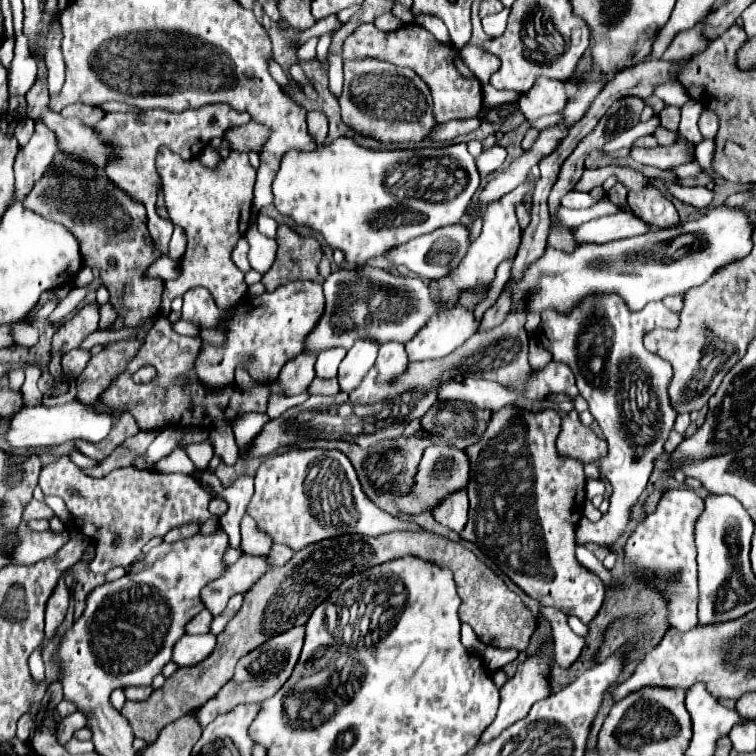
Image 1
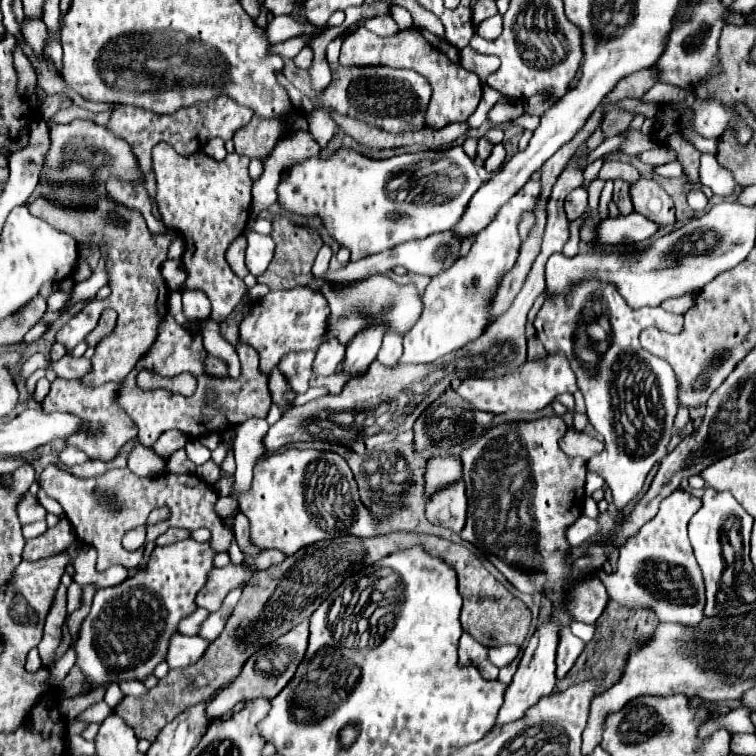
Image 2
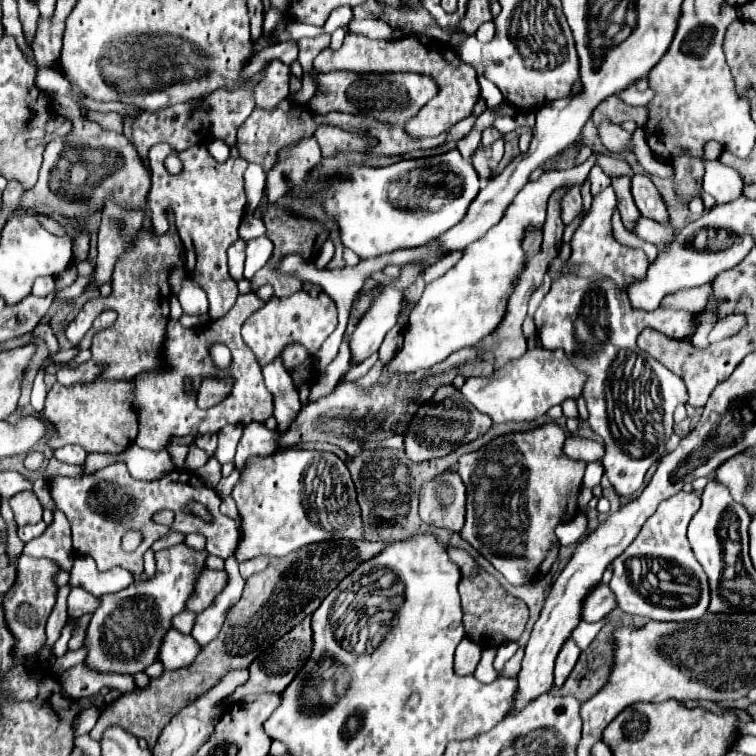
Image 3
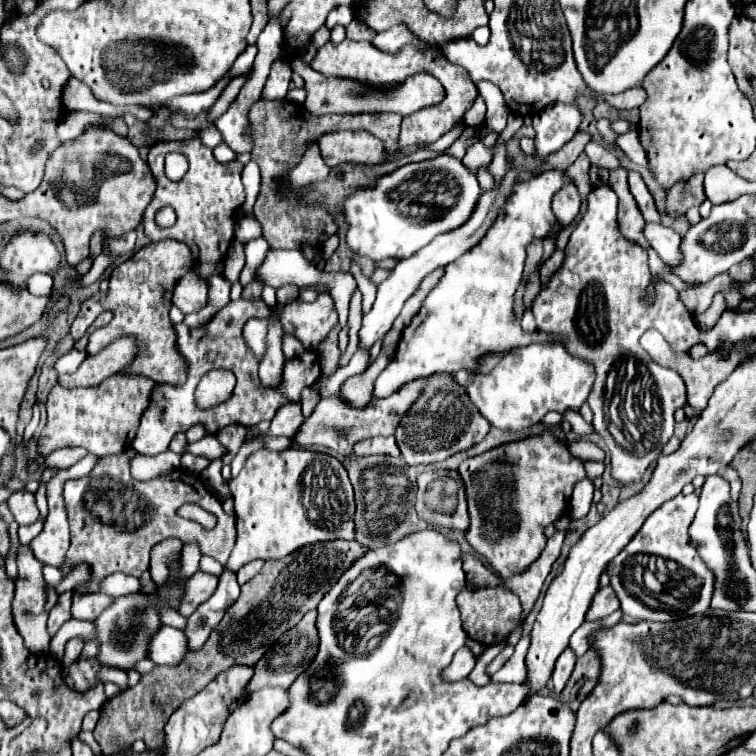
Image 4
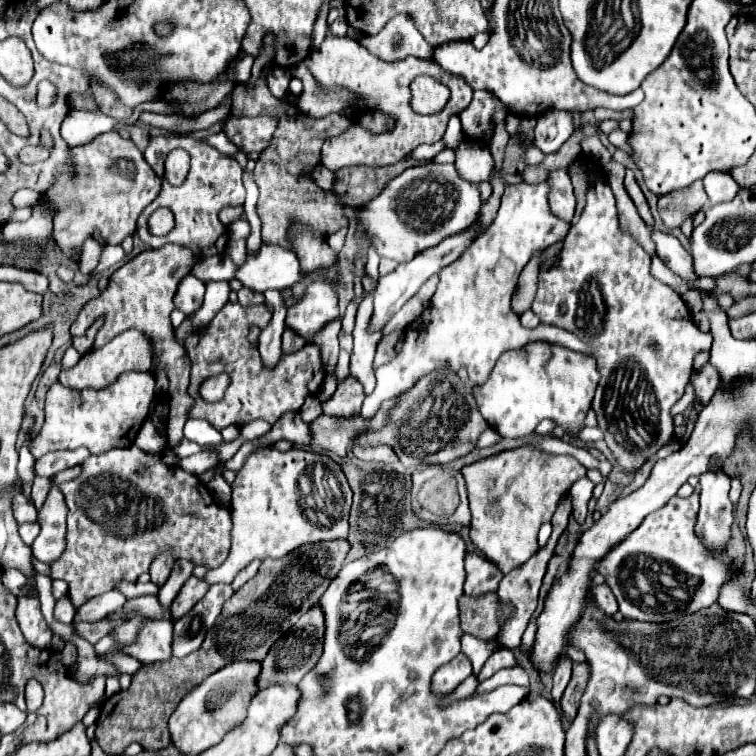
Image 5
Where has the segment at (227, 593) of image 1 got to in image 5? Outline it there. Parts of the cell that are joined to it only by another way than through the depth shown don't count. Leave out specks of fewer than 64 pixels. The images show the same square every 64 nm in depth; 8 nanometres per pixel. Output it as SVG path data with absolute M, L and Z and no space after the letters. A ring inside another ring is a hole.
M190 576L184 582L184 586L180 588L180 592L174 598L174 602L170 604L170 616L172 616L172 620L178 620L186 612L190 612L192 606L204 596L206 590L208 590L208 584L204 584L204 580L198 580L198 578Z

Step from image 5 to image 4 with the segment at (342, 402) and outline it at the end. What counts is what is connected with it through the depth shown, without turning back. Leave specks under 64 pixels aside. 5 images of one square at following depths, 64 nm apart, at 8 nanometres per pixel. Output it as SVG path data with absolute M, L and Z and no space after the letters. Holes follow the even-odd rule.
M392 346L390 350L380 350L380 356L374 360L374 364L362 374L362 376L352 376L352 378L348 378L342 386L340 386L340 396L346 400L346 402L350 402L350 404L354 404L354 406L358 406L358 408L362 408L362 406L366 406L368 402L370 402L370 396L372 396L372 388L374 388L374 380L376 380L376 376L382 372L382 368L390 362L390 358L394 356L394 350L396 350L396 346Z

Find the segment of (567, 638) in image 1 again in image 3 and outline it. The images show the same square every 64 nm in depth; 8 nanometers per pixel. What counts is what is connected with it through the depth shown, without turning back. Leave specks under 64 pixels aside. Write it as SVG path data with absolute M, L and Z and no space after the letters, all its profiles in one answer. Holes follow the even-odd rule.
M570 638L568 644L564 644L564 648L560 650L560 654L556 658L556 668L554 668L554 686L556 688L560 688L566 682L566 678L572 672L578 656L580 656L580 648Z

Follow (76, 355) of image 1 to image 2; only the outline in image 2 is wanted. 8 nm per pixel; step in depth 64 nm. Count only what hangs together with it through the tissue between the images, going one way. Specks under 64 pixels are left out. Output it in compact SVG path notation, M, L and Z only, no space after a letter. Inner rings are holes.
M62 356L58 362L50 362L50 366L56 372L56 376L64 378L64 380L84 378L92 370L90 360L86 360L86 358L70 358L70 356Z

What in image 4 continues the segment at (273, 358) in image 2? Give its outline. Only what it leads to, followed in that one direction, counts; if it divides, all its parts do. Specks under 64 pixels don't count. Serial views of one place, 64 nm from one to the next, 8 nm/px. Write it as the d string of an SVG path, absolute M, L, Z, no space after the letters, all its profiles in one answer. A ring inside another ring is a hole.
M318 290L314 302L290 302L282 310L280 318L284 334L296 336L304 348L316 350L320 340L338 324L338 314L332 296L326 290ZM248 320L248 324L244 326L244 340L246 344L252 348L252 352L256 352L256 358L262 360L264 352L266 352L266 326L268 320Z

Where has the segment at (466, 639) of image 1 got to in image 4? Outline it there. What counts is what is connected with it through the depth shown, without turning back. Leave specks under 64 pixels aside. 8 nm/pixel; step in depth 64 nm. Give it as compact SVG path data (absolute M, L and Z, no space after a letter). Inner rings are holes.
M462 646L462 648L456 652L456 656L454 656L454 660L450 662L450 666L444 670L444 680L446 680L446 678L448 678L448 682L464 680L464 678L472 672L474 666L476 666L474 654L472 654L466 646Z

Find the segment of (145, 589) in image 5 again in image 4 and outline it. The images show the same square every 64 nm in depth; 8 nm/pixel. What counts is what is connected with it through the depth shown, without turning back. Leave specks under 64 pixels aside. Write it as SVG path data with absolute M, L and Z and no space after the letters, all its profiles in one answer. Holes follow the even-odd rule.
M116 572L102 582L100 590L108 596L122 596L122 594L130 594L130 592L140 592L142 586L138 584L138 578Z

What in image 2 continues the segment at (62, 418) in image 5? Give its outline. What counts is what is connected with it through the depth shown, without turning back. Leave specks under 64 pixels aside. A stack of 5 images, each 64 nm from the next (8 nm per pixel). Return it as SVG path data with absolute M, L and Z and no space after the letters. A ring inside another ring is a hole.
M56 378L50 386L48 396L44 398L42 410L44 412L70 412L82 420L88 422L86 428L80 428L78 432L74 432L72 436L68 436L68 444L78 446L80 450L84 450L88 454L88 458L92 460L112 460L116 456L116 452L138 434L138 428L134 424L132 418L126 416L126 412L114 402L114 396L118 392L118 384L116 382L108 382L104 386L84 386L80 380L60 380Z

